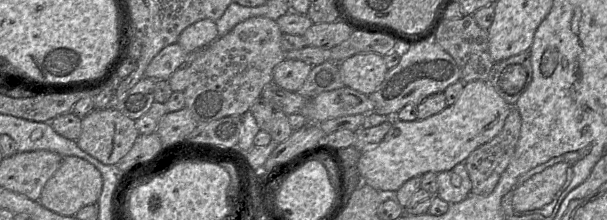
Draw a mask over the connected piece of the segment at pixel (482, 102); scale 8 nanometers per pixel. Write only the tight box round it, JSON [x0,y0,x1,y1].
[358,81,512,196]

